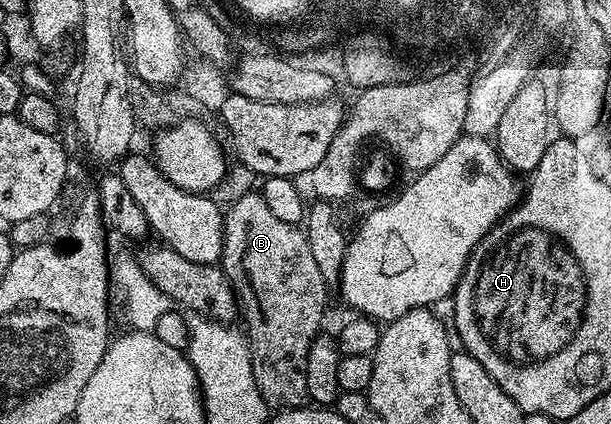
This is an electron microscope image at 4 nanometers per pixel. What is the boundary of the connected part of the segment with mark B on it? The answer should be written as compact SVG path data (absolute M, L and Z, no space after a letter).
M251 193L240 197L240 201L229 204L224 211L220 266L238 298L241 318L246 318L244 331L250 344L252 373L267 408L307 406L310 394L306 362L311 345L323 330L322 318L326 315L328 284L316 266L316 257L312 257L312 245L308 245L305 230L288 221L279 221L269 211L262 194Z

